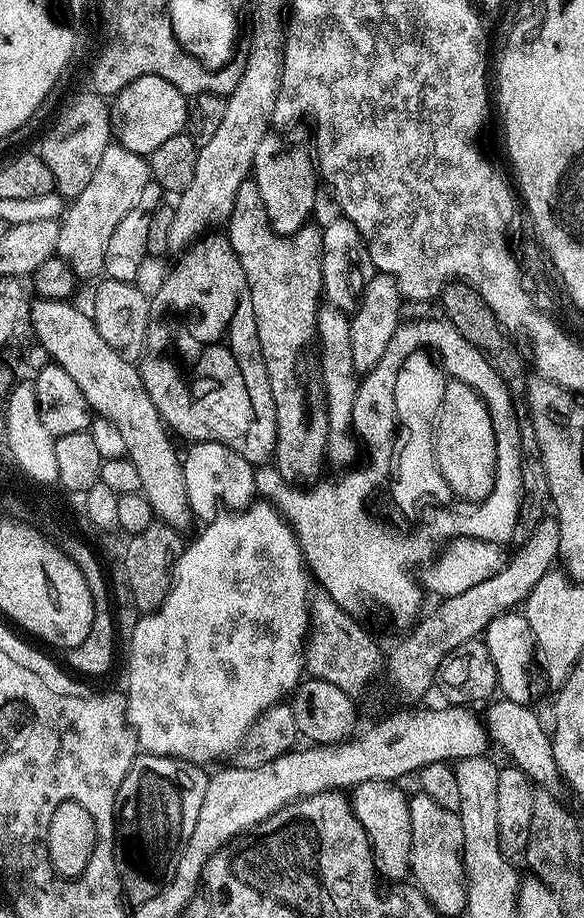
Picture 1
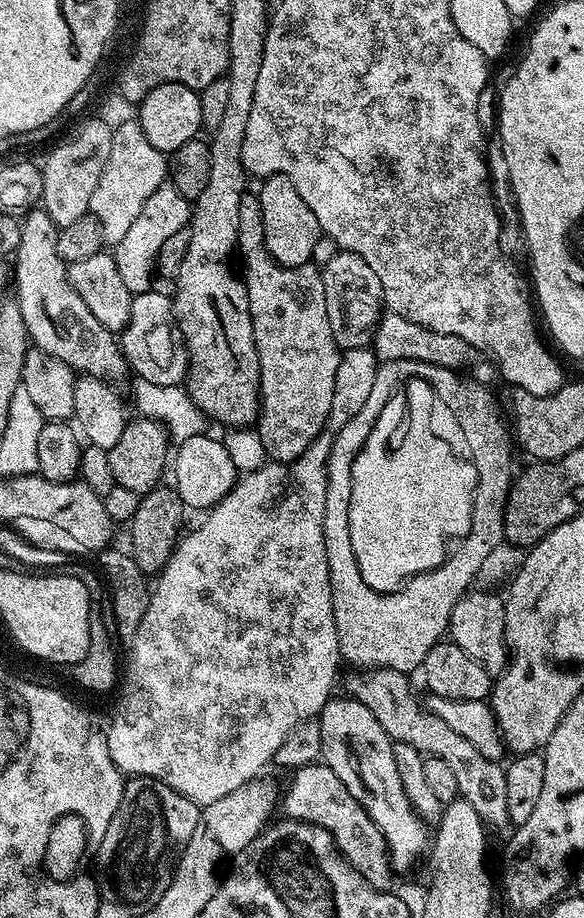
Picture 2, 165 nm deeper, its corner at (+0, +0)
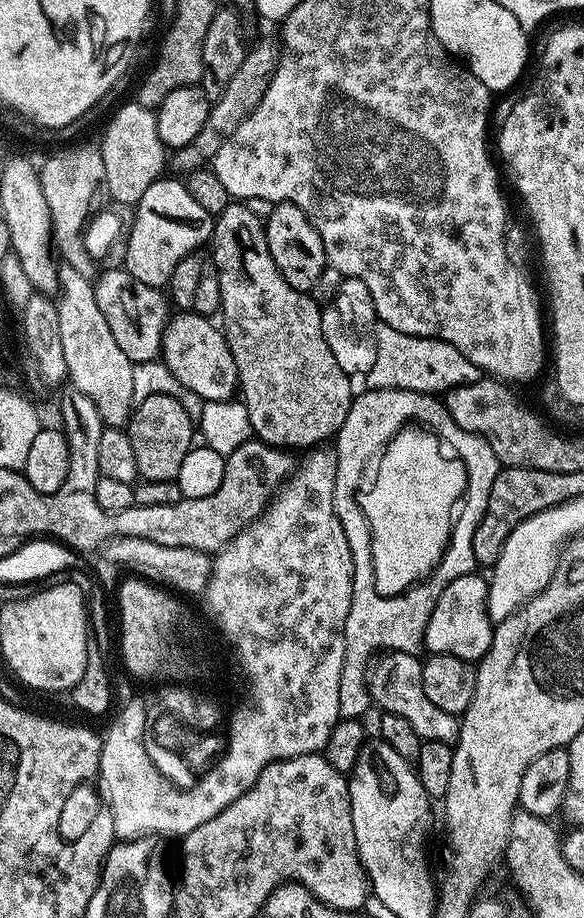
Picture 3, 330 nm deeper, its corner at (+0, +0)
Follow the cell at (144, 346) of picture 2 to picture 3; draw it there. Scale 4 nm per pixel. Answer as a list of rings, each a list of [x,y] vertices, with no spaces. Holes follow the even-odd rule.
[[[180,310],[162,329],[162,353],[168,372],[188,392],[201,396],[201,401],[231,400],[238,388],[234,358],[224,340],[223,331],[216,328],[196,310]]]

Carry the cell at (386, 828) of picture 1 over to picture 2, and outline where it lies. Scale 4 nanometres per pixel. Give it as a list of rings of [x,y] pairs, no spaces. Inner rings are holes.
[[[324,763],[307,764],[305,768],[297,768],[291,773],[292,781],[288,789],[282,792],[282,812],[289,820],[305,820],[308,824],[320,826],[334,838],[336,849],[347,860],[358,874],[374,890],[387,892],[393,887],[394,873],[388,860],[388,847],[382,838],[382,830],[374,826],[370,814],[362,810],[362,806],[342,786],[338,774],[330,770]]]

